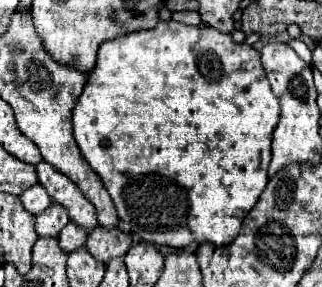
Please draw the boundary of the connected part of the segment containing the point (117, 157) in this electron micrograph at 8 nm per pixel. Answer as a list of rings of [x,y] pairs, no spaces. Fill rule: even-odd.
[[[168,20],[168,22],[158,22],[158,26],[154,26],[152,30],[136,30],[106,40],[100,46],[98,62],[94,70],[88,74],[88,82],[72,110],[72,124],[74,124],[74,138],[80,146],[82,156],[92,166],[92,170],[102,178],[102,184],[110,192],[118,218],[124,222],[124,226],[144,242],[168,244],[172,248],[196,248],[202,242],[226,246],[240,232],[244,214],[252,210],[252,206],[256,204],[268,182],[266,170],[270,162],[270,142],[272,142],[272,132],[278,124],[278,116],[280,116],[280,104],[278,98],[272,94],[272,88],[260,64],[258,50],[254,50],[248,44],[236,44],[232,42],[230,34],[220,34],[218,30],[212,30],[208,26],[202,24],[186,26]]]

